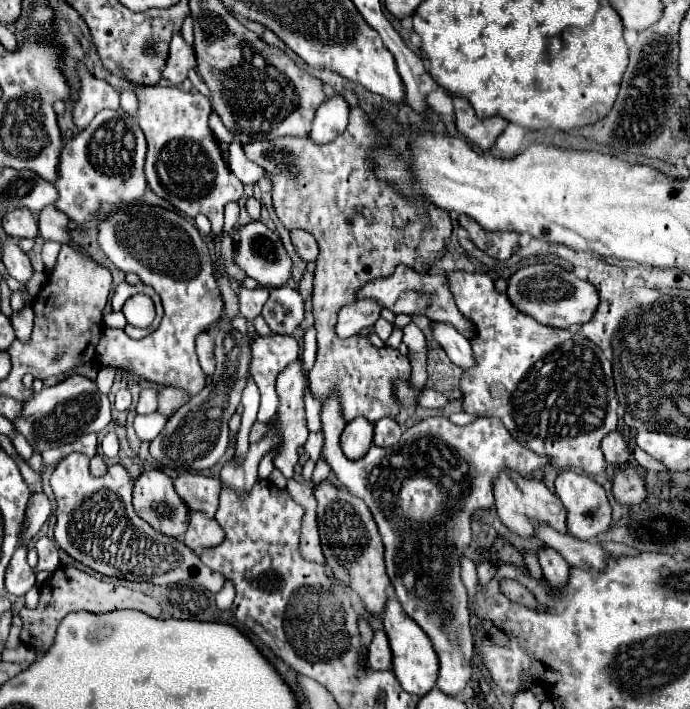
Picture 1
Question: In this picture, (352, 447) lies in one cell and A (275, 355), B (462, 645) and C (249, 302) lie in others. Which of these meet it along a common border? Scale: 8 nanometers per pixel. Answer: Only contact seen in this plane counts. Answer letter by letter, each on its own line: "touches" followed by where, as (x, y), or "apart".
A: apart
B: touches (342, 449)
C: apart

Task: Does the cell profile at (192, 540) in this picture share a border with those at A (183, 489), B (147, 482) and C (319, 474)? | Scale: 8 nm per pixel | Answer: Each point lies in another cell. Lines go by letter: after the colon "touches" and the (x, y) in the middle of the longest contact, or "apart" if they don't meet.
A: touches (202, 512)
B: touches (187, 525)
C: apart

